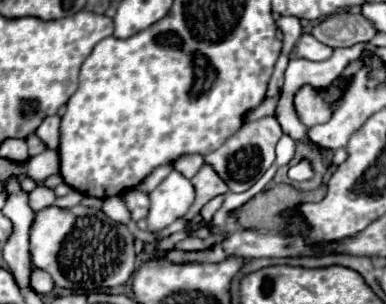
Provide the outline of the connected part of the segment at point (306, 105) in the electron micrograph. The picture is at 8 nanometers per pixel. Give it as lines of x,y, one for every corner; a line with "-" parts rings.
302,86
294,98
294,108
304,126
316,126
328,122
332,112
330,106
320,98
314,86

